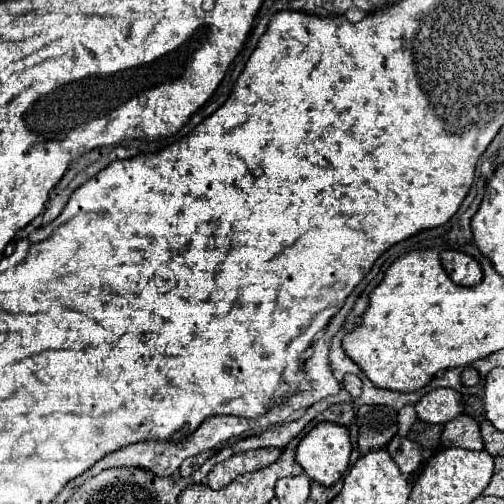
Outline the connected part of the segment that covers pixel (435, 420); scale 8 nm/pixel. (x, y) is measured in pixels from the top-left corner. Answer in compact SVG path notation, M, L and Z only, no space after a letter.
M436 388L416 402L418 418L428 424L446 424L462 414L462 396L452 388Z

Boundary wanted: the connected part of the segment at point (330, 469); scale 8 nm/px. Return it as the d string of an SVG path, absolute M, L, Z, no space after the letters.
M320 422L316 424L298 444L296 448L296 460L304 468L304 472L318 484L322 486L332 486L338 482L350 462L352 454L352 442L350 442L350 432L346 426L338 426L334 422Z

